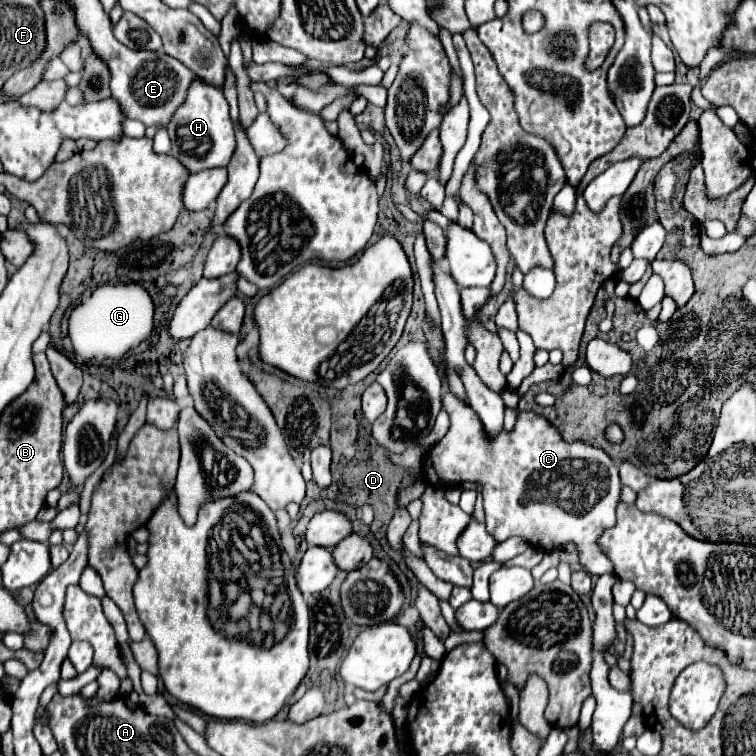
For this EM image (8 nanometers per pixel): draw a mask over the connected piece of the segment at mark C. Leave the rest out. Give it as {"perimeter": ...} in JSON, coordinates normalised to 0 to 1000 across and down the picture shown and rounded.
{"perimeter":[[[586,520],[586,541],[594,549],[597,565],[591,575],[567,597],[560,628],[570,642],[594,642],[612,636],[631,636],[642,652],[642,687],[644,702],[657,713],[668,716],[679,708],[694,710],[705,724],[716,724],[721,729],[731,729],[750,716],[758,716],[766,724],[766,745],[782,761],[811,758],[811,747],[790,724],[790,710],[798,700],[813,694],[813,671],[819,665],[821,636],[816,626],[816,612],[795,594],[784,591],[774,583],[747,583],[737,565],[731,565],[721,552],[705,544],[687,544],[684,560],[676,570],[663,567],[655,578],[649,578],[634,554],[634,549],[602,520]]]}

